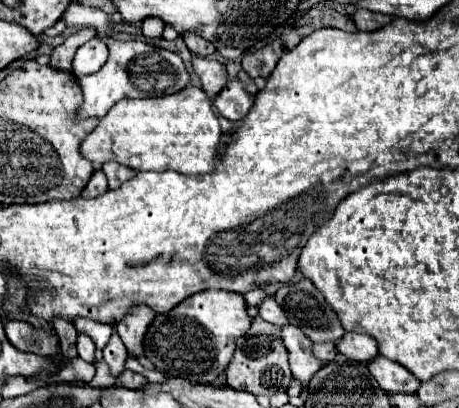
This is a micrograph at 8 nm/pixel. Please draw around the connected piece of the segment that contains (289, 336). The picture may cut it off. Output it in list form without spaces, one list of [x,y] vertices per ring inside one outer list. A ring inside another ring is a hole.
[[[283,325],[281,327],[281,339],[283,339],[283,343],[289,351],[291,373],[303,385],[303,389],[307,391],[309,379],[319,371],[319,367],[323,367],[323,363],[319,363],[319,359],[315,359],[311,355],[313,343],[299,331],[299,327]]]

